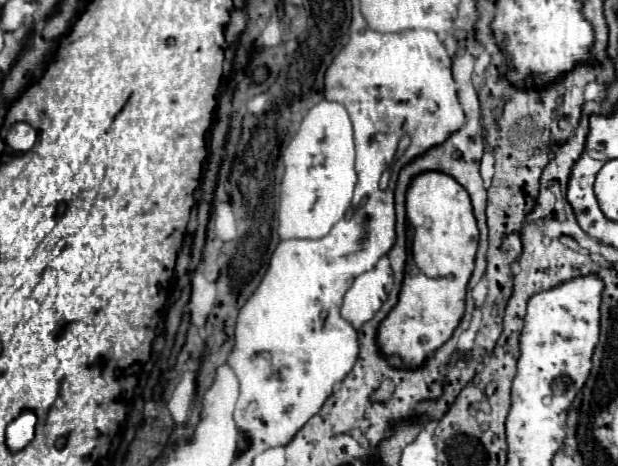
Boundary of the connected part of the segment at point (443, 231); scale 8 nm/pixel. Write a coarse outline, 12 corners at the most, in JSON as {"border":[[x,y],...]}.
{"border":[[447,173],[413,177],[411,257],[377,343],[417,367],[463,317],[479,229]]}

